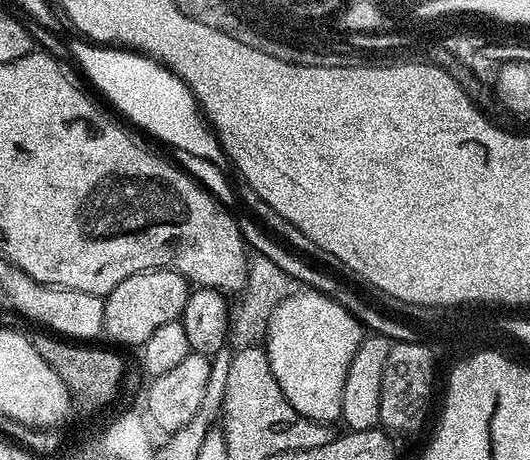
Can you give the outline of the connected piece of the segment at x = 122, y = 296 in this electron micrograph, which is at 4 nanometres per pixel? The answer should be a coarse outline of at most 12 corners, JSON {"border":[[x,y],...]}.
{"border":[[140,271],[105,300],[105,330],[143,345],[176,323],[191,284],[177,271]]}

